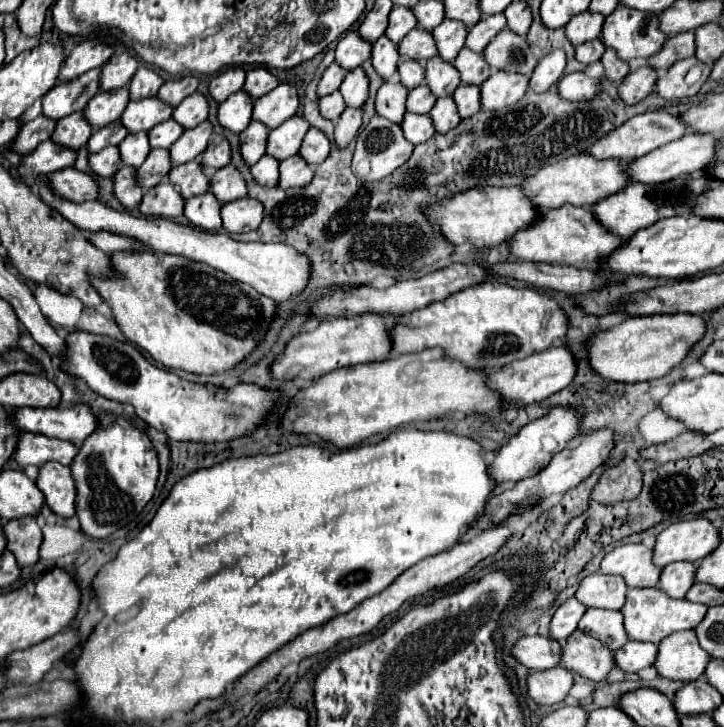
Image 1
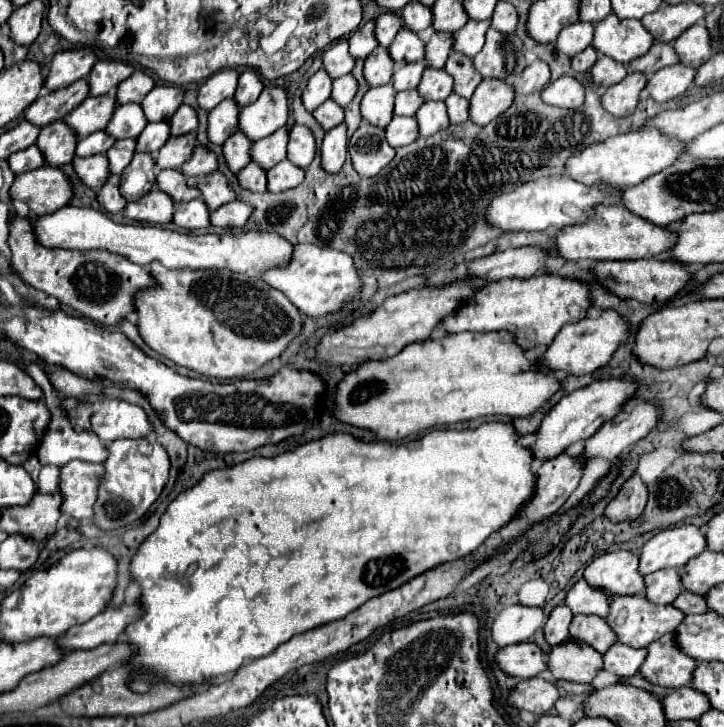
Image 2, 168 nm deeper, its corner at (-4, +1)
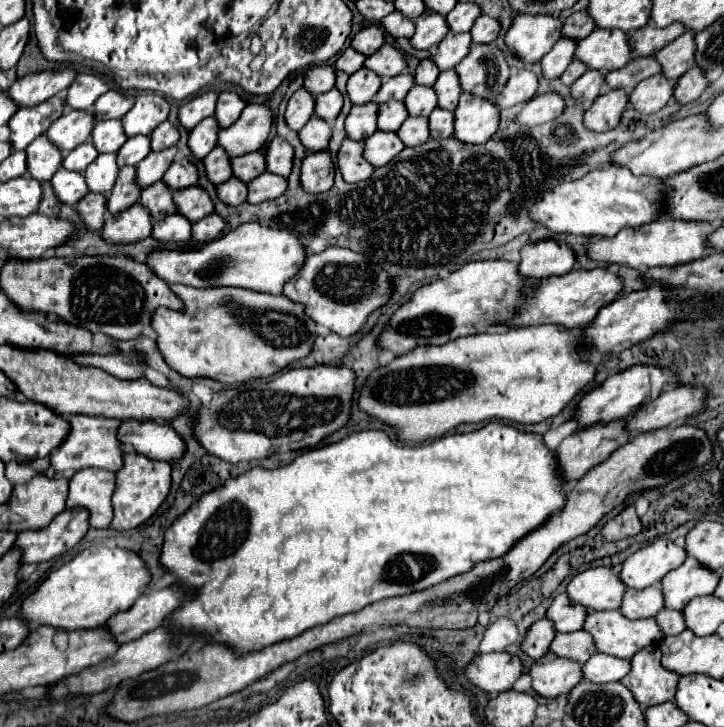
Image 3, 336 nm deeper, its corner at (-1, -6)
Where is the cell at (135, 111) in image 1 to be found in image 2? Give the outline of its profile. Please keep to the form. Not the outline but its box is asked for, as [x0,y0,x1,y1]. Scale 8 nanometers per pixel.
[105,103,145,139]

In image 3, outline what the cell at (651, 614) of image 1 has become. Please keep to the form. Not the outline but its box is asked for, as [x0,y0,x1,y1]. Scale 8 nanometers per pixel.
[584,610,664,658]

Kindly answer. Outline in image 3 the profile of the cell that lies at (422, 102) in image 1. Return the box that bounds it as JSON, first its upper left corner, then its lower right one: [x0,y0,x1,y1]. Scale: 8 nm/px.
[378,100,408,132]

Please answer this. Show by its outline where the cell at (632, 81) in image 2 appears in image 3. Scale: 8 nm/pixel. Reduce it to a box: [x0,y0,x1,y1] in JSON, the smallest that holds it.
[584,90,628,132]

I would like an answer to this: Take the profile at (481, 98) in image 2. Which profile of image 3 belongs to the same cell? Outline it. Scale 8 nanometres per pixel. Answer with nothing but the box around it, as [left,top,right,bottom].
[454,94,500,144]

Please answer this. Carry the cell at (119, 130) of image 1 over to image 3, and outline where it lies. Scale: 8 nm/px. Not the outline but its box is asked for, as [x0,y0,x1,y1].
[62,142,98,172]

